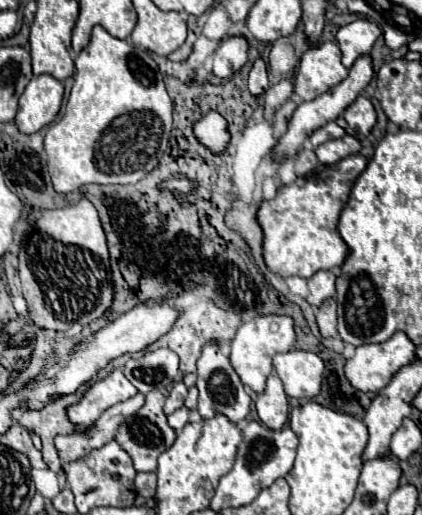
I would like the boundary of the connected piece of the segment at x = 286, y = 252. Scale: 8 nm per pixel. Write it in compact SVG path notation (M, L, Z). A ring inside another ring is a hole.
M353 154L341 160L341 168L333 166L331 178L307 178L303 186L281 186L275 198L261 200L257 208L257 222L263 230L263 258L271 272L281 278L311 278L319 270L331 270L333 266L343 264L347 246L337 232L337 218L351 194L351 186L367 164L367 156Z

